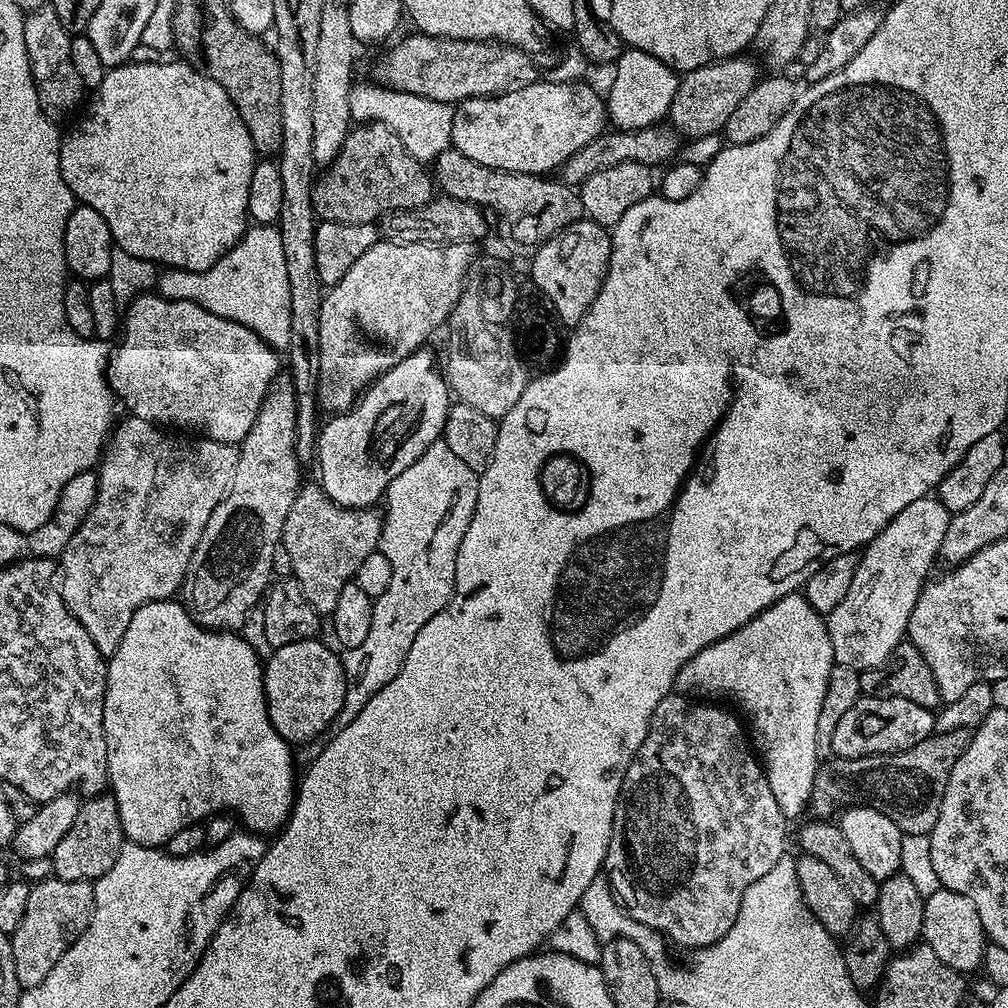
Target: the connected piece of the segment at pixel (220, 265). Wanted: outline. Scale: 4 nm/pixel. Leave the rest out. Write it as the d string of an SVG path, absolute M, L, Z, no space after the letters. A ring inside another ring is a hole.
M253 223L248 231L245 232L244 239L239 240L229 252L222 254L222 258L218 258L218 262L214 262L214 266L210 266L206 270L195 272L194 270L165 267L157 275L154 288L159 295L166 298L171 300L189 300L206 310L210 310L210 314L218 314L218 318L230 318L230 322L238 322L242 326L254 330L254 334L258 334L258 338L262 338L262 342L266 342L272 348L284 350L288 347L290 342L290 277L286 275L286 257L282 251L282 234L277 230L275 223Z

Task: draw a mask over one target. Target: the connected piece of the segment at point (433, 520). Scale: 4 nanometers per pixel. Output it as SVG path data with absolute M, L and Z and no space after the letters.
M440 438L388 485L388 509L382 512L384 525L378 550L389 559L393 577L386 592L374 600L370 631L362 646L343 653L346 698L336 715L340 728L350 726L366 702L402 670L418 630L448 605L456 588L458 550L478 502L479 485L478 473L460 461Z

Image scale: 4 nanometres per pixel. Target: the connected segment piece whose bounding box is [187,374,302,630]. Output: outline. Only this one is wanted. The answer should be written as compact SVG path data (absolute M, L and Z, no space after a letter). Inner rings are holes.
M281 374L269 383L266 398L258 410L258 418L254 418L250 434L246 434L238 447L238 466L234 470L228 494L222 502L218 502L214 514L210 514L210 522L206 522L206 530L202 530L202 538L188 567L190 587L187 592L192 599L190 611L192 617L209 630L240 630L247 622L248 615L255 608L257 611L274 580L274 550L284 539L286 514L290 514L290 506L294 506L294 498L302 487L302 462L296 457L295 390L290 375Z

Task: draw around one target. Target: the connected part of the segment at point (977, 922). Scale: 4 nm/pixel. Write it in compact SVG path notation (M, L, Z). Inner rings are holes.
M948 888L937 890L924 901L924 917L922 918L922 940L946 962L955 972L969 974L984 963L986 937L982 918L978 918L978 910L974 910L974 902L968 901L962 894L954 894Z

